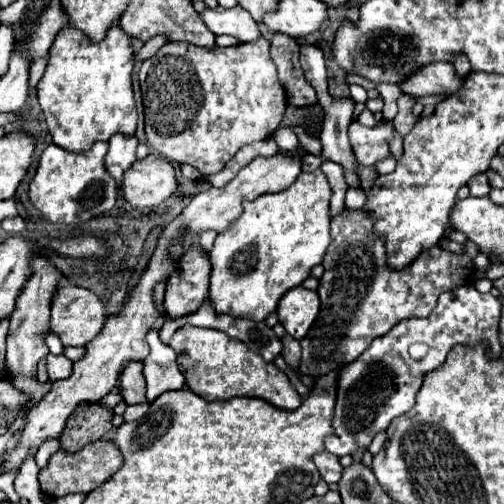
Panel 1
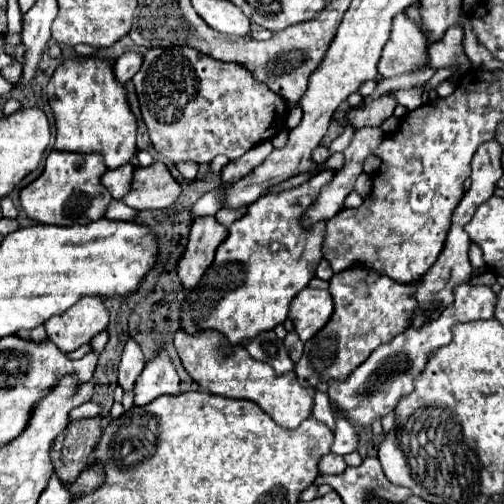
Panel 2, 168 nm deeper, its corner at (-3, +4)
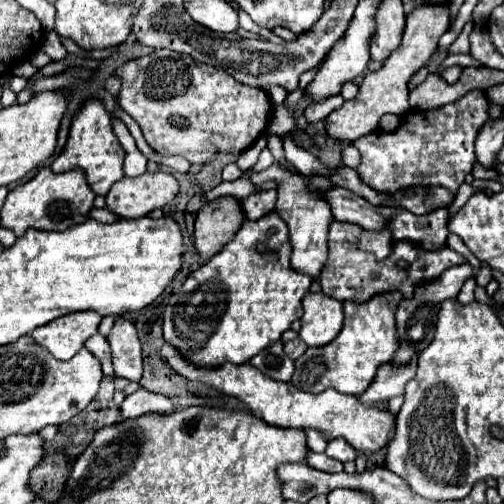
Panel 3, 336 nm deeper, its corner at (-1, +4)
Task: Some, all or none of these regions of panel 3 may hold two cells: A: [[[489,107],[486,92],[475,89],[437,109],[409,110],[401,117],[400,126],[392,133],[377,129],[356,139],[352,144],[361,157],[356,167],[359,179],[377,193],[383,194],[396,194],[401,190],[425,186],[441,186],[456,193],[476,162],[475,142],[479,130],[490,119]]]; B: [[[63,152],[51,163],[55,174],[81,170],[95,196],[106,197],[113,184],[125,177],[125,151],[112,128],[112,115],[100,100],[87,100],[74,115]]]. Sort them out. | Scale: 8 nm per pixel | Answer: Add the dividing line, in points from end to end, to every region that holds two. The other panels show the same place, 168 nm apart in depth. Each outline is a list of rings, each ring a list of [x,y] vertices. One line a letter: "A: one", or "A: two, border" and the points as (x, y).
A: one
B: one

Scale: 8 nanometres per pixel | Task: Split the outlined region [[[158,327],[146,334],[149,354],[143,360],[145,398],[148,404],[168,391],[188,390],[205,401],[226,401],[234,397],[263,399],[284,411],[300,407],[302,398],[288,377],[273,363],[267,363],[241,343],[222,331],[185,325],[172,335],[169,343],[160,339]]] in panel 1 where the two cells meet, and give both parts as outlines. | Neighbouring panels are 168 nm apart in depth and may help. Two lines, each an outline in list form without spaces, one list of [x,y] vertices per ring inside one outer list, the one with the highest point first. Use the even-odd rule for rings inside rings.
[[[185,325],[178,329],[168,345],[176,352],[180,373],[185,377],[185,388],[200,395],[205,401],[226,401],[234,397],[263,399],[284,411],[300,407],[302,398],[288,377],[273,363],[267,363],[241,343],[222,331]]]
[[[158,327],[151,328],[146,334],[149,354],[143,360],[145,379],[145,398],[148,404],[168,391],[185,388],[185,377],[180,373],[176,352],[168,343],[160,339]]]

